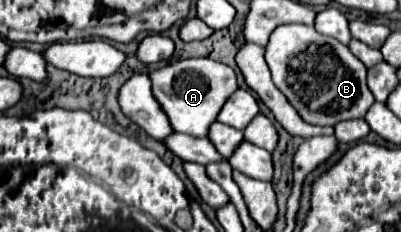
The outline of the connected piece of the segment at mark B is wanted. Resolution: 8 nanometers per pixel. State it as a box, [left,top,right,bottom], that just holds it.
[265,26,375,126]

